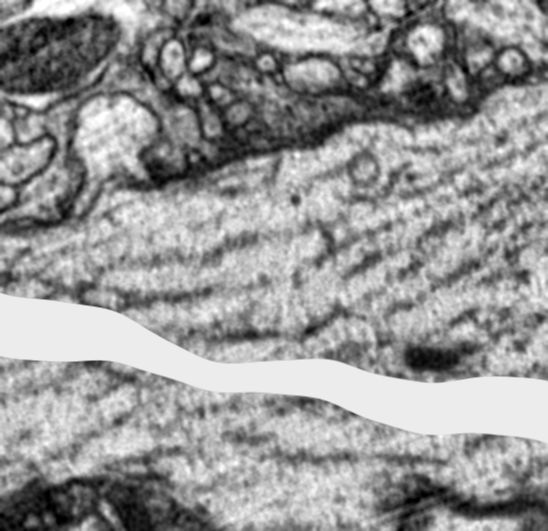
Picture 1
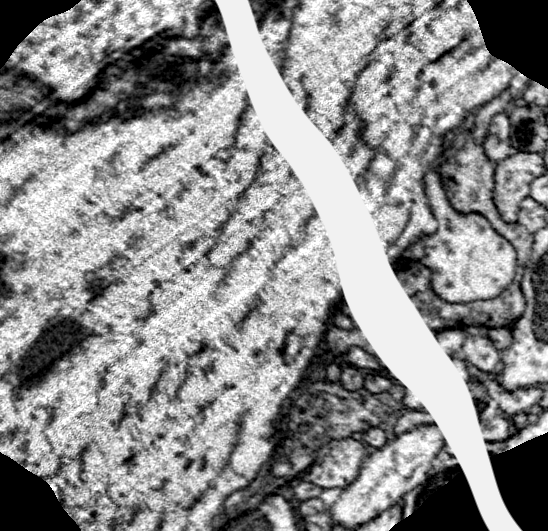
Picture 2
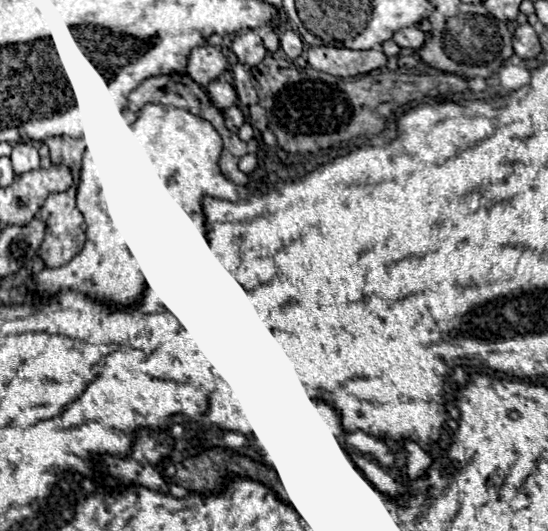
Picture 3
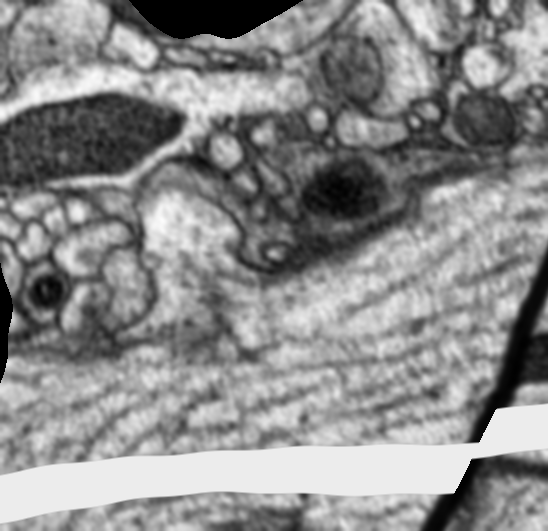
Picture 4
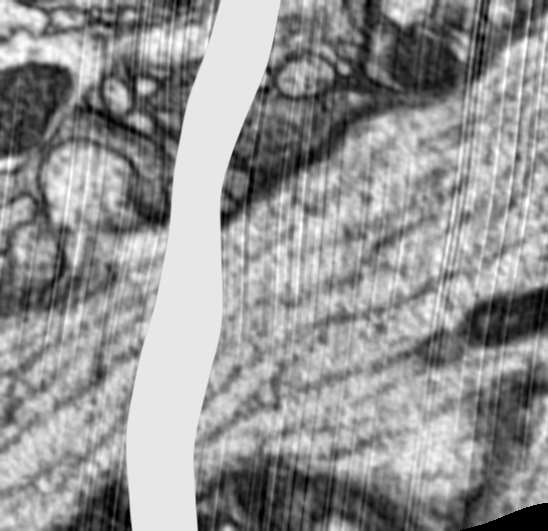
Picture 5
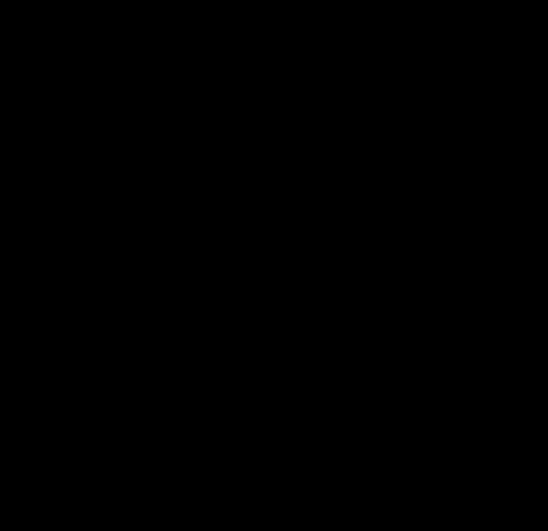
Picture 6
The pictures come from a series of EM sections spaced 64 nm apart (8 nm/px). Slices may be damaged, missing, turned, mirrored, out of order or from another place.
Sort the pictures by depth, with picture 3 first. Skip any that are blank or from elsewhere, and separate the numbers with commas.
3, 4, 5, 2, 1

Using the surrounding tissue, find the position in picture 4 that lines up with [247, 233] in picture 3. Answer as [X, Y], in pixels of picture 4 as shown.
[276, 315]

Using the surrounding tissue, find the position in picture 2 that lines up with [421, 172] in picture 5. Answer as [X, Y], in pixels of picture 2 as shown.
[196, 433]

